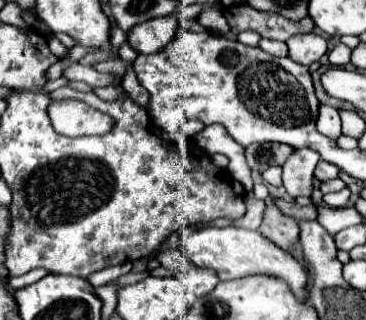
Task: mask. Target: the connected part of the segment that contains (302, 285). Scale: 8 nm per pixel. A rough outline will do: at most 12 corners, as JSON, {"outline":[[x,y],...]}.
{"outline":[[244,228],[182,232],[182,250],[220,280],[266,274],[308,298],[288,252]]}

